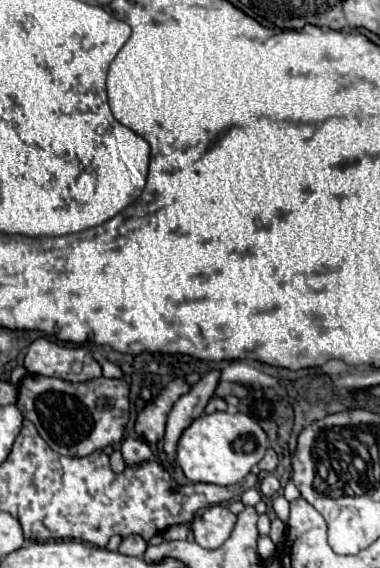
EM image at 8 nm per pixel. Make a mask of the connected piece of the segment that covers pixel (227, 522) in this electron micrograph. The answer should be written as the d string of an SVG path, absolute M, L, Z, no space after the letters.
M217 504L203 512L201 518L193 522L195 542L203 548L219 548L229 536L235 526L235 514L225 506Z

